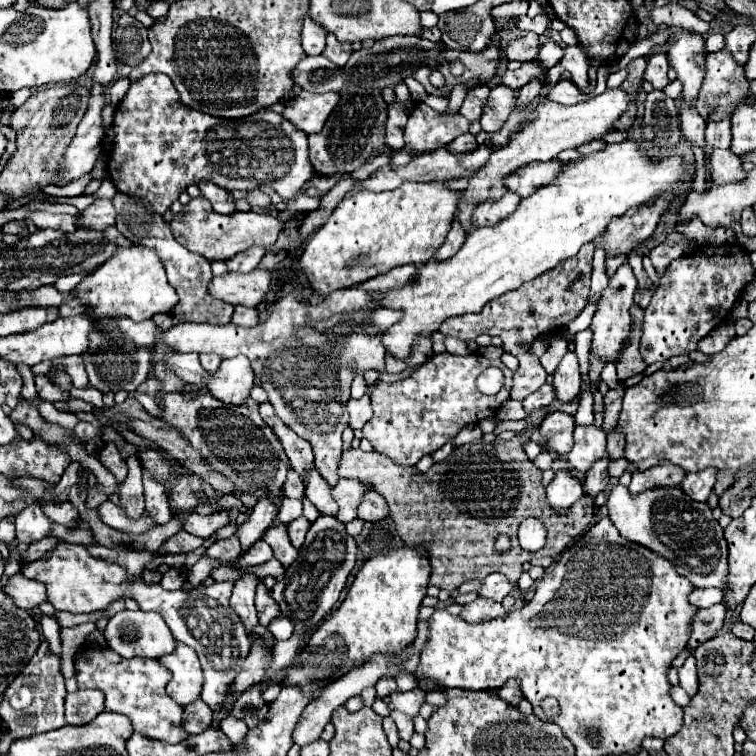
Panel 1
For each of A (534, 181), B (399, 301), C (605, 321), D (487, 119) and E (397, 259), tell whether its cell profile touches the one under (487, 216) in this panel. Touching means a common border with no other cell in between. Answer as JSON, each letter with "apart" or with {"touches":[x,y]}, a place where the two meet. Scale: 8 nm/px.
{"A":{"touches":[515,192]},"B":{"touches":[501,220]},"C":"apart","D":"apart","E":"apart"}

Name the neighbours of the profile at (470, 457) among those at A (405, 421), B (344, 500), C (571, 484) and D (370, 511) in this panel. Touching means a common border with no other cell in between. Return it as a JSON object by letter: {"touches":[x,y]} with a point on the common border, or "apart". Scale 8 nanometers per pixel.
{"A":{"touches":[392,460]},"B":{"touches":[357,480]},"C":{"touches":[563,512]},"D":{"touches":[384,499]}}

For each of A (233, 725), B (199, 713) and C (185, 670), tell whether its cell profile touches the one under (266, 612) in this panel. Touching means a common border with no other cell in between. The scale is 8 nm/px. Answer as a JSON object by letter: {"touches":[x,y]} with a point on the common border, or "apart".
{"A":"apart","B":"apart","C":"apart"}

